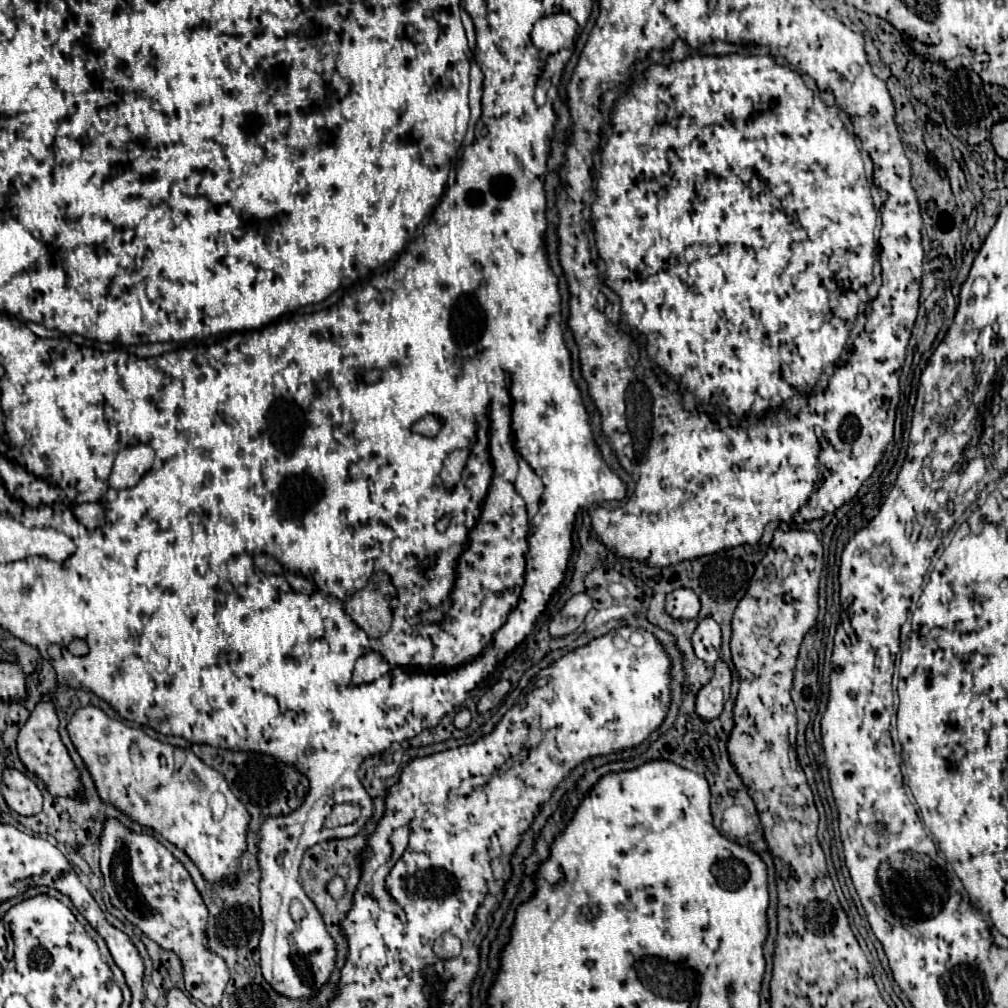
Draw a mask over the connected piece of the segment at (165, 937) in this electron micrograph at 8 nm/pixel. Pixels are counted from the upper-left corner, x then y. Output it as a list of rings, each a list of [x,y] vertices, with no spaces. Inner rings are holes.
[[[107,820],[101,836],[101,872],[105,878],[105,890],[109,892],[111,904],[121,910],[121,914],[143,934],[147,934],[151,940],[155,940],[161,948],[173,950],[179,954],[183,962],[183,976],[185,976],[185,990],[201,1000],[207,1006],[219,1006],[221,994],[229,981],[230,972],[223,958],[207,950],[205,940],[205,926],[207,926],[207,906],[201,900],[191,876],[181,866],[179,860],[173,858],[173,854],[159,842],[155,842],[147,834],[135,834],[129,828],[125,828],[117,820]]]

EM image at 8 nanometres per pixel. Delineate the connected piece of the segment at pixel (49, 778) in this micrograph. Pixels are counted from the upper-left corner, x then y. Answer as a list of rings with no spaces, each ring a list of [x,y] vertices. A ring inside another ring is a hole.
[[[37,704],[31,718],[27,720],[27,724],[19,732],[17,752],[19,752],[19,758],[23,760],[23,764],[47,784],[51,794],[55,794],[55,796],[77,796],[81,790],[79,772],[75,768],[67,748],[63,746],[63,742],[59,738],[57,726],[59,724],[57,724],[57,716],[55,716],[55,708],[45,708],[45,704]]]

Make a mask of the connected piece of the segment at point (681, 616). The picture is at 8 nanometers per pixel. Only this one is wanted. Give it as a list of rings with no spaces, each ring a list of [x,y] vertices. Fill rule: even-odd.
[[[679,588],[667,596],[665,608],[677,620],[691,620],[691,618],[697,618],[701,602],[693,590]]]

